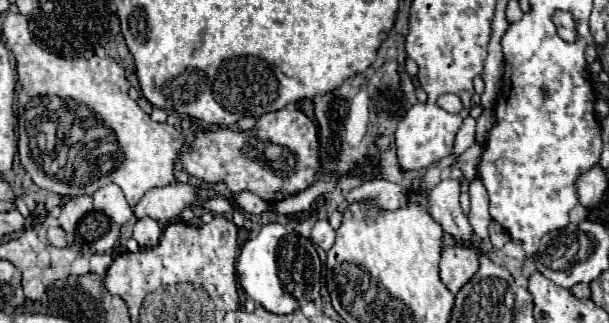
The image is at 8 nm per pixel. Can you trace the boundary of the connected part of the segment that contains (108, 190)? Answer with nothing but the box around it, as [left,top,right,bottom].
[95,184,133,224]

